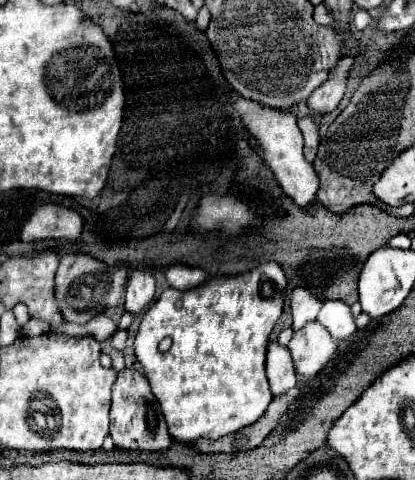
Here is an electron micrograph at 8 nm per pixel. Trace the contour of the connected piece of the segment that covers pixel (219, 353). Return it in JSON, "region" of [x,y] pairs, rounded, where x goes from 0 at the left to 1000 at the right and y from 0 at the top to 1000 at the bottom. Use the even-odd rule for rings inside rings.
{"region":[[[636,546],[564,579],[506,579],[487,596],[463,604],[400,600],[386,621],[352,646],[333,700],[323,708],[328,742],[347,767],[347,779],[381,829],[410,908],[434,921],[467,921],[477,913],[530,913],[578,892],[612,883],[646,850],[655,817],[636,775],[646,700],[680,654],[680,617],[636,621],[631,592],[655,588],[670,608],[689,600],[689,579],[665,546]],[[390,704],[414,704],[414,725],[386,733],[381,717]]]}

